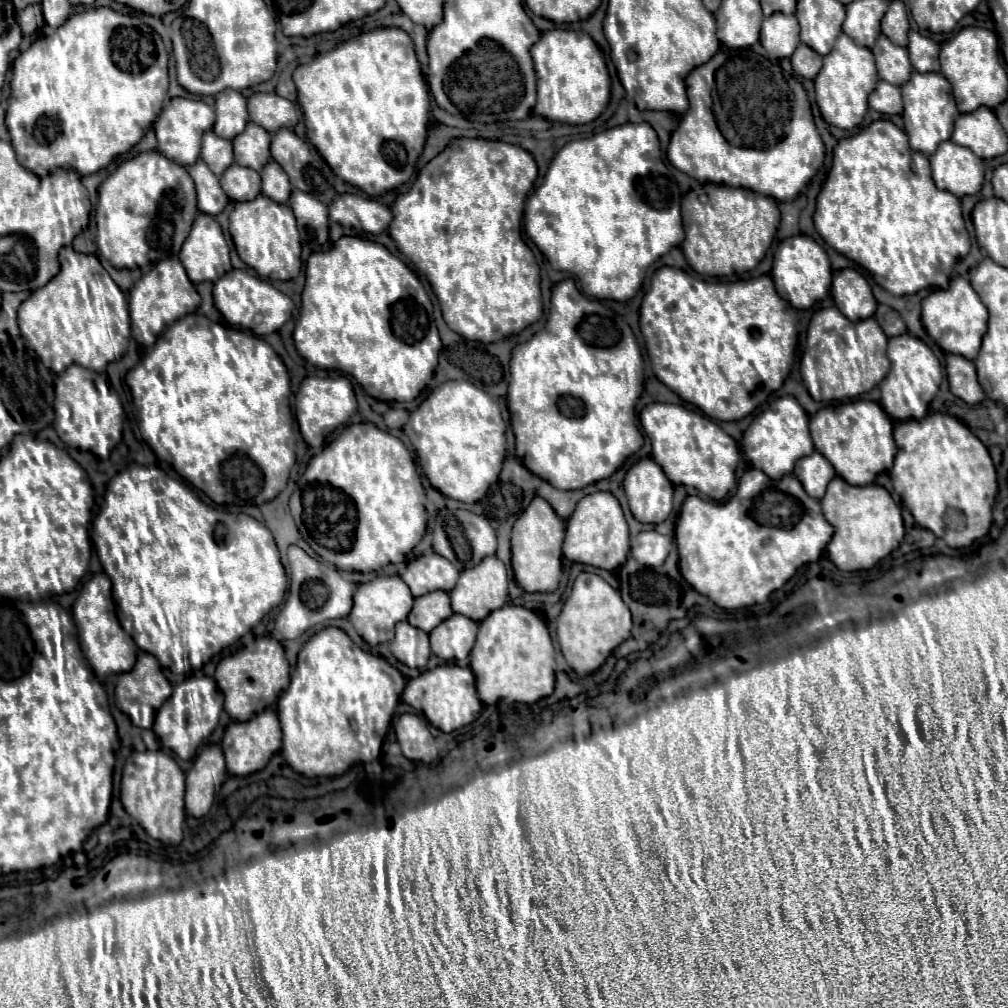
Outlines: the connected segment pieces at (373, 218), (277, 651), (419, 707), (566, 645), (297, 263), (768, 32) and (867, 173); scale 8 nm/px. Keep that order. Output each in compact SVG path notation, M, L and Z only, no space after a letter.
M338 195L330 205L330 219L340 223L342 227L356 227L364 233L378 235L388 229L392 221L392 211L374 201L364 199L360 195Z
M258 637L252 647L241 647L234 654L222 659L214 673L216 689L224 695L224 709L234 721L248 721L266 707L274 705L280 691L290 683L290 665L280 641L272 637Z
M440 665L432 671L424 671L416 679L410 679L404 689L402 699L416 711L424 713L424 717L436 729L440 729L444 733L452 733L468 723L476 721L480 715L480 709L482 709L482 703L476 695L476 687L474 687L474 675L472 675L470 667L460 667L460 665Z
M580 573L564 609L556 619L558 643L568 665L580 675L594 673L606 657L630 637L630 629L630 611L620 599L620 593L594 573Z
M258 195L248 203L236 203L230 213L230 235L234 239L240 259L256 269L264 279L288 281L300 275L302 269L301 249L296 217L288 205L274 203L272 199Z
M774 13L770 17L764 17L760 43L766 49L768 57L772 59L790 57L800 43L798 19L794 15L784 15L784 13Z
M880 119L870 123L866 129L862 129L858 135L850 137L850 139L842 139L838 141L836 149L834 149L834 161L832 161L832 169L826 177L826 183L822 185L822 191L818 195L818 203L816 203L816 213L814 213L814 225L818 229L818 233L824 237L824 241L834 247L840 255L848 257L850 261L862 265L866 271L870 271L870 275L874 277L874 281L884 287L888 293L900 297L900 295L912 295L918 293L924 287L938 287L944 289L950 283L950 273L952 267L958 259L962 259L968 251L970 251L970 237L968 231L964 227L964 219L962 219L962 209L960 209L960 199L952 193L944 193L940 191L934 183L932 183L932 171L930 171L930 161L926 155L922 153L912 153L910 145L908 145L908 137L904 135L902 129L898 129L892 121L888 119Z

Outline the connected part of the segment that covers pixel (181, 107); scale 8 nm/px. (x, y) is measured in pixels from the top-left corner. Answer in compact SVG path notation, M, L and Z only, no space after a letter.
M182 97L172 99L162 109L162 113L158 115L158 119L154 123L154 131L158 137L158 151L162 155L168 155L168 159L172 159L174 163L180 163L182 167L196 163L196 159L200 157L200 137L204 131L212 129L214 119L216 119L214 109L210 109L204 101L182 99Z

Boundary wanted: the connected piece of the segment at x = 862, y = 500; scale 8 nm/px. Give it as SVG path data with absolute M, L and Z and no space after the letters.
M840 477L828 483L828 491L820 501L824 517L834 527L834 537L828 543L828 557L840 571L872 569L880 559L890 555L904 537L904 521L890 493L880 485L852 487Z

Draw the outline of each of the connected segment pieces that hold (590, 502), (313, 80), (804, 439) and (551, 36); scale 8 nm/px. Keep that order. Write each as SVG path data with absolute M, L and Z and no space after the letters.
M592 493L578 501L576 511L568 519L566 539L564 539L564 557L574 563L592 565L598 569L614 571L626 563L630 541L628 541L628 525L622 513L620 503L614 499L612 493Z
M384 27L362 33L360 37L322 53L312 63L300 65L294 71L294 83L304 111L306 135L340 179L360 187L370 197L378 197L412 177L426 141L430 93L414 53L414 43L402 29Z
M792 397L776 399L768 411L754 419L754 423L744 431L742 451L752 467L764 471L770 479L780 479L792 473L798 459L810 455L814 451L810 431L808 431L808 413L800 407L800 403Z
M552 29L542 33L540 41L532 47L532 59L536 67L538 77L538 103L534 107L534 113L540 117L546 117L550 121L570 123L570 125L582 125L594 121L608 105L610 101L610 73L604 61L602 51L594 43L594 39L584 31L568 31L568 29Z

